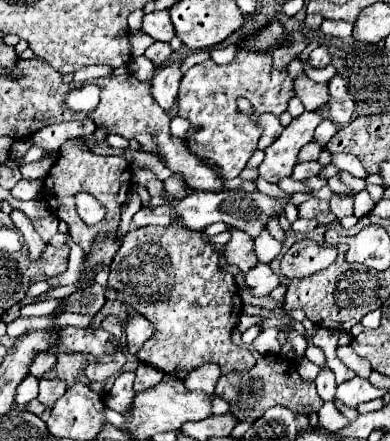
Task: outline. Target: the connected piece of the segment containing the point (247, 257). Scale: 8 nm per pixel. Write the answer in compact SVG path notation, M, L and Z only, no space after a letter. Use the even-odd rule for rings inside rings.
M230 228L230 232L232 232L232 238L224 250L224 258L228 264L234 264L242 272L248 272L248 268L256 264L252 238L246 232L238 232L236 228Z

